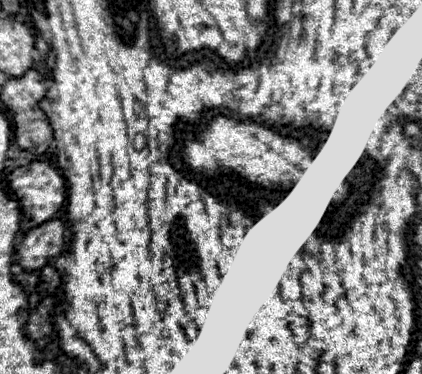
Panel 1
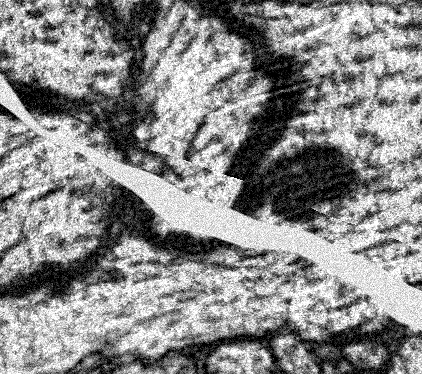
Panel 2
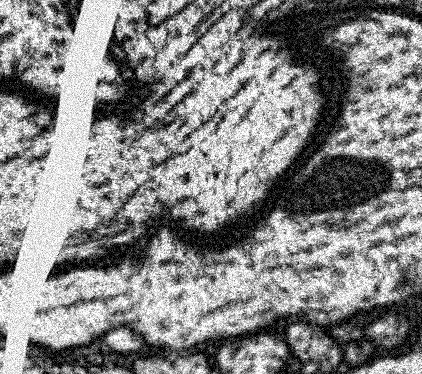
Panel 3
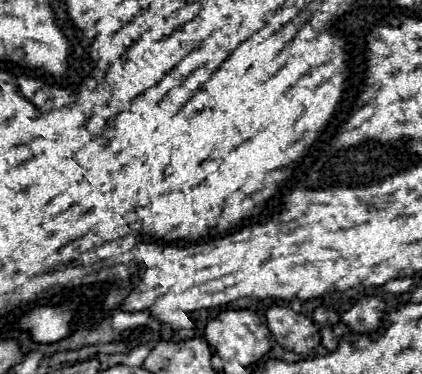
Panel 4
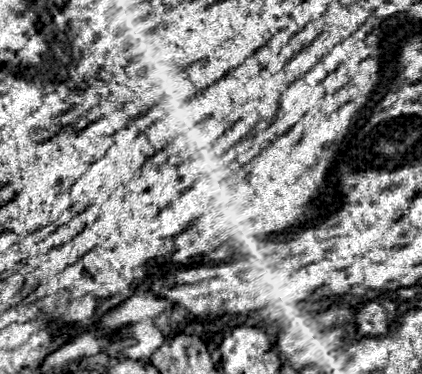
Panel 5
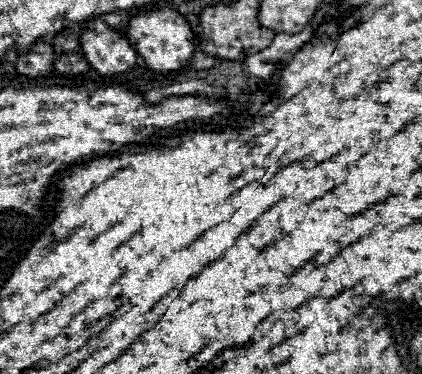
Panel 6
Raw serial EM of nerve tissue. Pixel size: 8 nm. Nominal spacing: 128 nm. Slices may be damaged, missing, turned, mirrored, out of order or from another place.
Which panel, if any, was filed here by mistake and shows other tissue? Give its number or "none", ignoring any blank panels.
none

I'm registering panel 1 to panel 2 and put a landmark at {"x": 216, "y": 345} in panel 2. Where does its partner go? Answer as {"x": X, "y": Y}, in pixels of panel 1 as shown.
{"x": 59, "y": 175}

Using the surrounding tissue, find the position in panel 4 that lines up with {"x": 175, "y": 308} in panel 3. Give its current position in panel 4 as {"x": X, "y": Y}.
{"x": 168, "y": 306}

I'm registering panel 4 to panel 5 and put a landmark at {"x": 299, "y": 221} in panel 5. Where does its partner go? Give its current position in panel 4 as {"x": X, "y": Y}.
{"x": 288, "y": 212}

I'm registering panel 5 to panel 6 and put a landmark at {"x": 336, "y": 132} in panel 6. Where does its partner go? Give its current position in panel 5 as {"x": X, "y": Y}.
{"x": 94, "y": 244}

